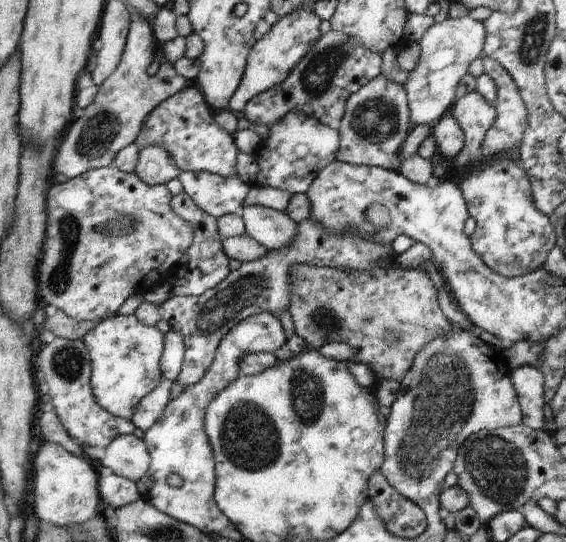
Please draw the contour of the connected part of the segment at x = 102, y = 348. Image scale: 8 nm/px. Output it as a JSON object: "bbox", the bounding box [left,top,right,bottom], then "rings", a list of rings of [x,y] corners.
{"bbox":[82,314,164,420],"rings":[[[117,314],[101,320],[82,340],[91,360],[90,384],[95,401],[115,417],[130,420],[141,399],[151,393],[163,379],[159,364],[164,348],[164,335],[156,327],[140,322],[134,315]]]}

